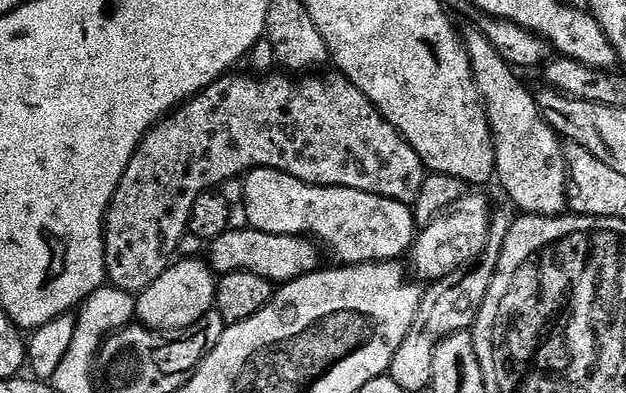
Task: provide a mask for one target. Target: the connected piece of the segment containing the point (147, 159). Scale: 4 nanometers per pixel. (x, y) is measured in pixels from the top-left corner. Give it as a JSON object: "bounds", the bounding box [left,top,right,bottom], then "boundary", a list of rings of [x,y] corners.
{"bounds":[104,72,426,296],"boundary":[[[284,72],[250,78],[244,74],[237,78],[225,76],[197,94],[183,108],[157,122],[134,152],[108,206],[108,213],[104,215],[107,281],[135,296],[154,284],[154,280],[173,265],[176,249],[184,234],[189,233],[188,222],[198,196],[215,191],[232,179],[239,179],[248,171],[263,166],[281,170],[315,186],[354,188],[390,200],[415,203],[426,177],[420,154],[351,80],[339,72],[331,73],[325,78],[304,76],[299,79],[301,82],[295,82],[295,77]]]}

